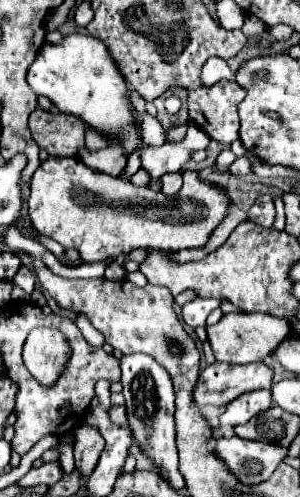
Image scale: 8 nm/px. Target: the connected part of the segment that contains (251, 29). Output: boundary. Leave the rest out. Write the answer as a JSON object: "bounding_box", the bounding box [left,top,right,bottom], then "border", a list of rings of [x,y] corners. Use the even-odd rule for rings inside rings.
{"bounding_box":[242,16,266,36],"border":[[[246,16],[242,32],[246,36],[262,36],[266,32],[266,28],[264,28],[264,24],[260,24],[260,20],[256,20],[256,16]]]}

